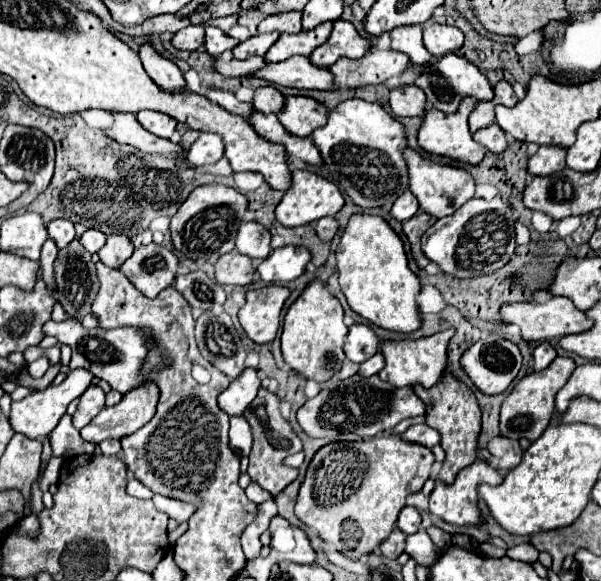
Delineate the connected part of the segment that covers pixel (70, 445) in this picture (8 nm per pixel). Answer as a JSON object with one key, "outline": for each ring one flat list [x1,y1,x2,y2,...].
{"outline":[[65,414,57,424,57,428,53,428,53,432,49,434,49,440,51,440,53,456,63,456,67,450,71,450,73,454,95,454,95,448,97,448,97,444,81,440,81,434,73,426,72,417,69,414]]}

